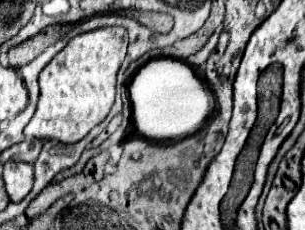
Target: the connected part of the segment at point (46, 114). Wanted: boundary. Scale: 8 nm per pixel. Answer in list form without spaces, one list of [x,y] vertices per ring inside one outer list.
[[[105,27],[83,33],[67,43],[51,63],[39,73],[39,103],[33,119],[25,127],[25,137],[51,139],[61,143],[81,141],[111,111],[115,101],[117,71],[127,53],[127,31],[123,27]]]

